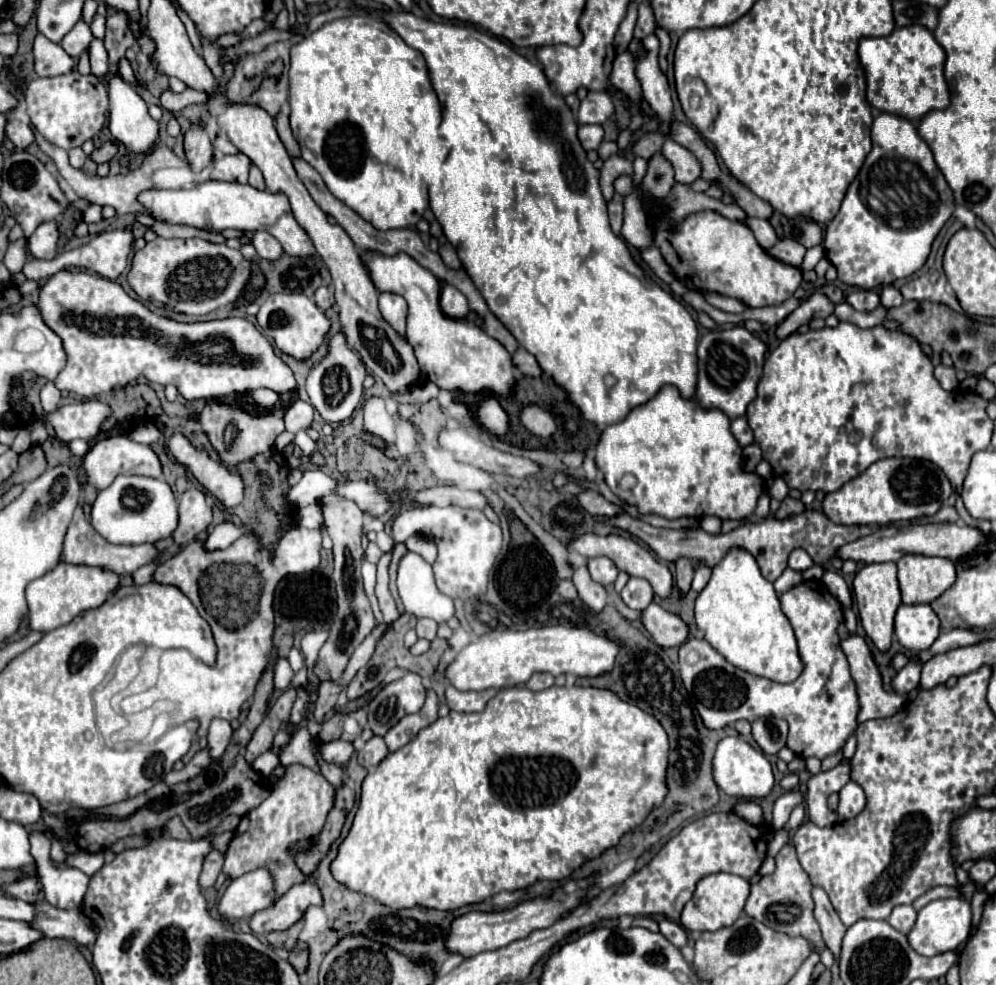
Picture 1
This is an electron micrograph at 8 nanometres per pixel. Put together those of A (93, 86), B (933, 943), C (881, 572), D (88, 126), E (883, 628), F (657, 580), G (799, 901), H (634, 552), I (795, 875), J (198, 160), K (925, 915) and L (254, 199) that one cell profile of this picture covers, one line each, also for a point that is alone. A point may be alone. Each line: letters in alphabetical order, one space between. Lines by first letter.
A D
B K
C E
F H
G I
J
L

